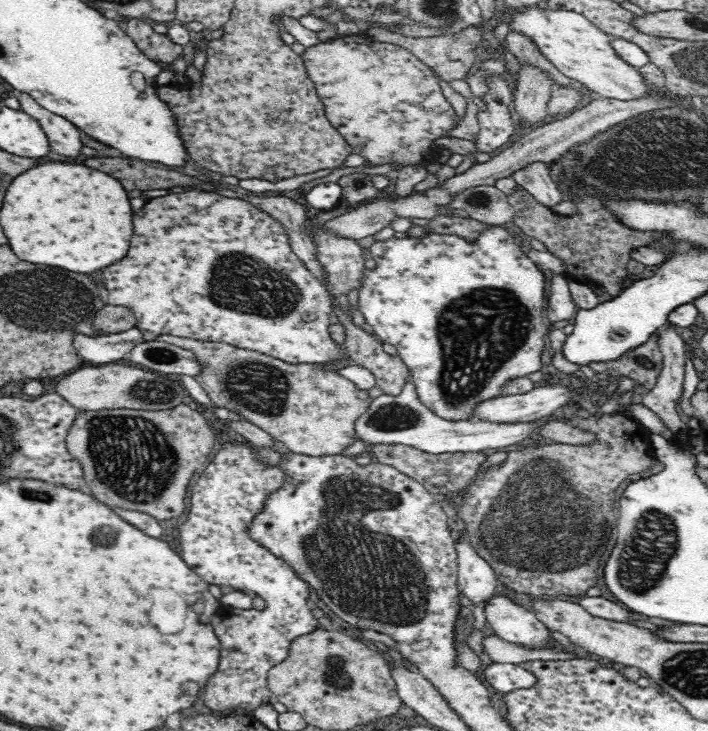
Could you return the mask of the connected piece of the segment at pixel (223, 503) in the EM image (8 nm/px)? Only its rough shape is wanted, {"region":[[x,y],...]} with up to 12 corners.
{"region":[[228,438],[192,488],[180,552],[222,604],[216,714],[272,702],[268,672],[318,628],[308,582],[252,536],[288,470]]}

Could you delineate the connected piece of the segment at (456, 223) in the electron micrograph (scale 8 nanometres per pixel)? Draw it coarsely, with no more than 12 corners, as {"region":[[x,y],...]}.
{"region":[[438,216],[428,228],[476,246],[494,228],[466,218]]}

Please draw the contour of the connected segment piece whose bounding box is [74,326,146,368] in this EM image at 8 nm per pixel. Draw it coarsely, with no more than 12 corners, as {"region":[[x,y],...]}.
{"region":[[140,328],[94,338],[76,336],[84,362],[108,366],[144,344]]}

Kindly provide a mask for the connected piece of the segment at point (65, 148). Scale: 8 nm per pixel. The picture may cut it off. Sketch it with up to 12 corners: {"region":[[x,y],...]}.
{"region":[[14,90],[24,112],[42,128],[52,154],[76,156],[80,128],[50,112],[32,94]]}

